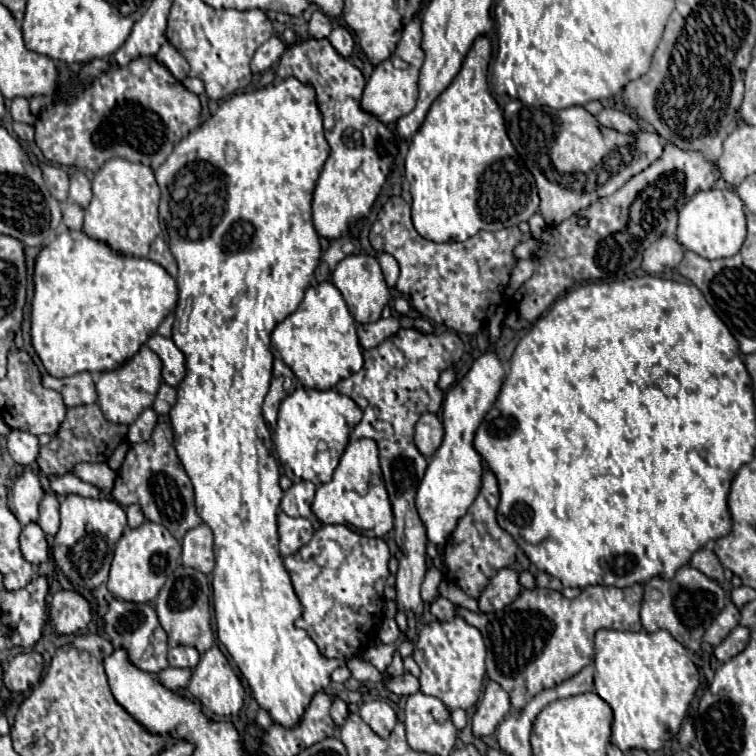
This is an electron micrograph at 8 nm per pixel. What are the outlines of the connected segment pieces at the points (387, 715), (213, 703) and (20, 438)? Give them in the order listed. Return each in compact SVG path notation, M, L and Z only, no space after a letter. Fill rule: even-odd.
M369 700L363 702L363 706L359 708L359 716L363 718L365 724L369 724L381 738L387 738L389 732L395 728L397 724L397 714L393 710L393 706L389 706L383 700Z
M217 646L209 648L203 654L201 662L197 664L197 668L191 674L187 690L191 692L193 698L197 698L203 704L205 710L209 710L209 712L213 712L217 716L235 716L241 710L243 698L245 698L245 688L243 688L239 676L235 674L229 660L225 658L225 654Z
M11 430L11 434L7 436L7 448L17 464L27 466L27 464L33 464L37 460L41 444L39 444L39 438L29 434L29 432Z

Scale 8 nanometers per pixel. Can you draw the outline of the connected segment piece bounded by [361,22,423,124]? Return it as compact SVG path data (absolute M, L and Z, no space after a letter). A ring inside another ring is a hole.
M411 24L405 28L403 32L403 38L401 40L413 40L413 56L411 60L407 60L409 56L401 50L397 50L389 60L381 62L375 66L373 74L369 76L367 80L367 86L363 90L363 98L361 98L361 108L369 114L373 114L377 120L381 120L383 124L391 124L391 122L397 122L401 116L409 114L413 108L415 108L415 102L417 102L417 76L419 76L419 68L423 64L423 52L419 48L419 40L421 40L421 30L419 30L419 24ZM397 60L401 60L401 64L405 64L405 68L397 68Z

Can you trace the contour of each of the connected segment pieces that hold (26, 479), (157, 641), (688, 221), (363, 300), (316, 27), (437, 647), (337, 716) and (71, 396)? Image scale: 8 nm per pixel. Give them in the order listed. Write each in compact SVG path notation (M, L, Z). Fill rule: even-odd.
M23 472L13 478L9 486L9 508L15 518L25 526L39 518L39 502L43 498L43 488L39 478L33 472Z
M113 598L103 616L103 632L115 648L123 648L137 668L145 672L161 672L169 668L167 664L167 634L157 620L157 612L151 604L135 604L121 598Z
M711 188L707 192L697 192L681 210L679 210L679 228L677 228L677 240L695 254L717 260L717 258L729 258L739 252L743 246L743 240L747 236L747 218L743 210L743 200L735 194L731 188Z
M351 254L351 256L343 258L337 264L337 268L333 270L331 282L339 288L339 292L343 294L343 298L345 298L345 302L349 306L349 312L353 314L353 318L359 324L375 322L375 320L381 318L383 306L389 300L389 288L385 284L381 266L379 266L379 262L377 262L375 256L369 256L369 254Z
M313 12L309 20L309 36L315 36L315 40L325 40L331 34L331 28L335 28L335 22L327 18L323 12Z
M455 616L451 622L433 620L425 624L417 636L413 658L421 668L421 692L439 698L449 712L463 708L469 710L477 704L486 676L487 647L477 628L469 626L463 618Z
M335 696L333 704L331 704L331 718L333 718L333 722L341 726L341 724L345 722L347 714L349 714L349 710L347 710L347 704L345 704L341 698L337 698L337 696Z
M81 372L69 378L53 378L51 374L43 374L43 386L59 392L69 408L97 402L95 382L89 372Z

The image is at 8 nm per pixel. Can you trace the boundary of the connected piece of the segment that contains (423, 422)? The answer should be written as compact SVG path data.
M423 414L415 424L415 446L419 452L429 458L441 446L443 424L435 414Z

